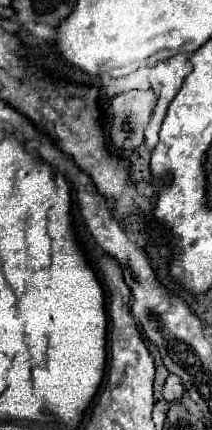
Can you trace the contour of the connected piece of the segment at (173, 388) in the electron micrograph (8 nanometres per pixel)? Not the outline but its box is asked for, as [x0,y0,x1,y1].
[164,376,184,402]

